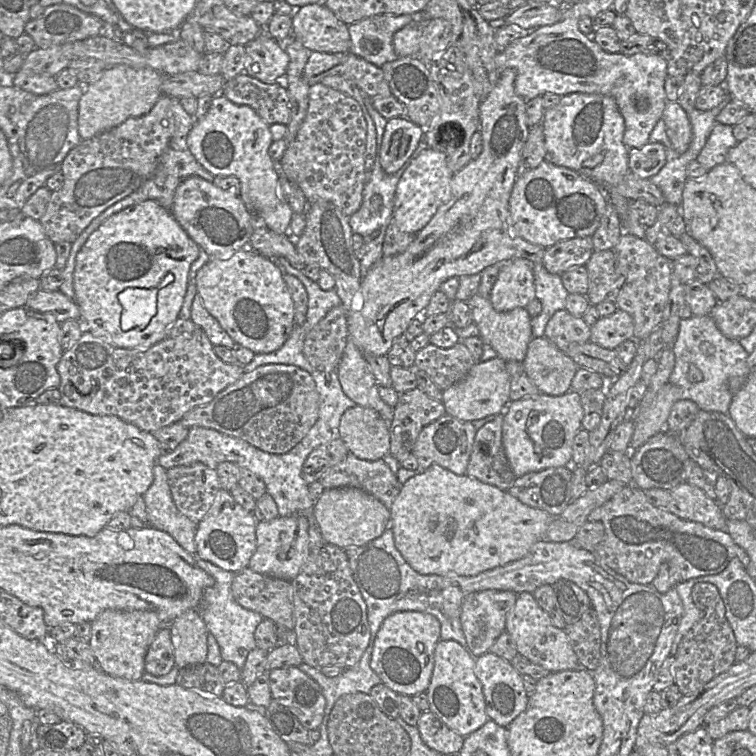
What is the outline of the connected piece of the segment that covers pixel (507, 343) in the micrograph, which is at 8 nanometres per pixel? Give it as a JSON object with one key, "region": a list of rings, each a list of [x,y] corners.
{"region":[[[475,294],[467,304],[472,310],[473,323],[479,329],[479,337],[485,345],[491,346],[497,356],[505,361],[523,362],[528,344],[533,339],[531,328],[531,317],[529,312],[524,308],[516,308],[507,312],[496,311],[489,298]]]}

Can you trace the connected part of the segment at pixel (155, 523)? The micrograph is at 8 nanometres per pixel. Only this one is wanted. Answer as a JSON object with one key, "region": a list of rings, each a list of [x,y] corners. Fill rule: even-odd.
{"region":[[[157,462],[154,466],[154,481],[143,498],[149,526],[167,532],[183,549],[196,555],[195,534],[198,524],[177,509],[168,483],[167,470]]]}

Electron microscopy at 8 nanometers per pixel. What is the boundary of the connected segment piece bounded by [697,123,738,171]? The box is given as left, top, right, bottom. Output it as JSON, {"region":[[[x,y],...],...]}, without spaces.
{"region":[[[716,123],[707,142],[697,157],[698,162],[708,171],[727,162],[728,151],[738,144],[733,126]]]}

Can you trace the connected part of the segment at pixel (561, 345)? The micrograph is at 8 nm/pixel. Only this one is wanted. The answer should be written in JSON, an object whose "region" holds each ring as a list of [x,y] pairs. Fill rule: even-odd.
{"region":[[[567,310],[557,311],[545,328],[544,337],[561,351],[570,344],[584,344],[590,341],[591,327],[582,317],[574,317]]]}

